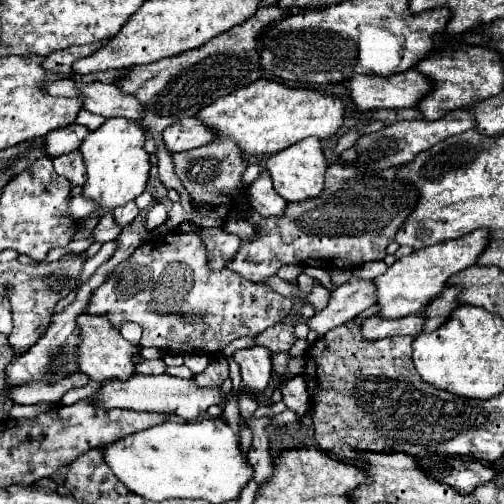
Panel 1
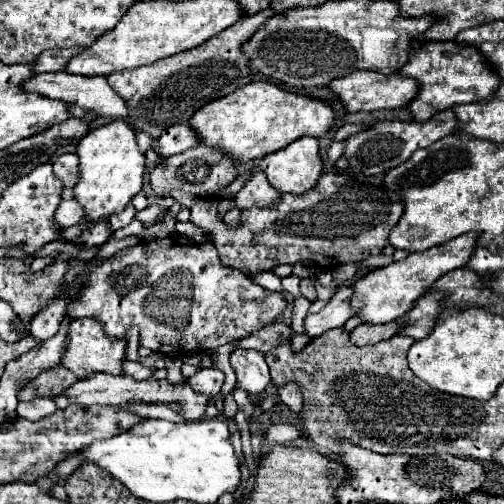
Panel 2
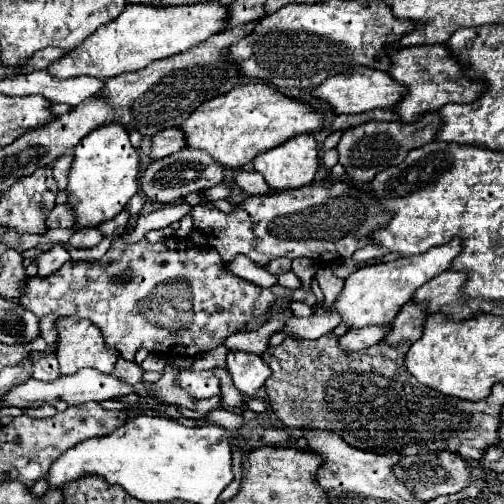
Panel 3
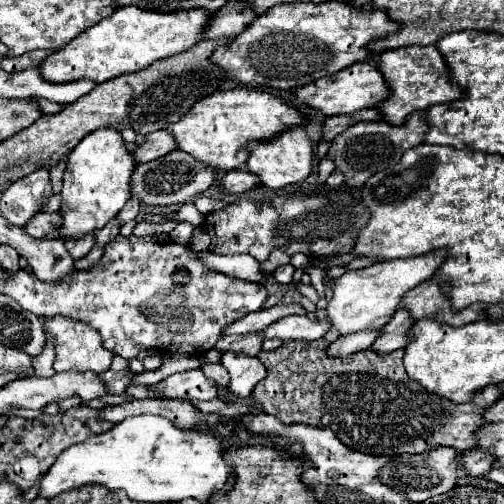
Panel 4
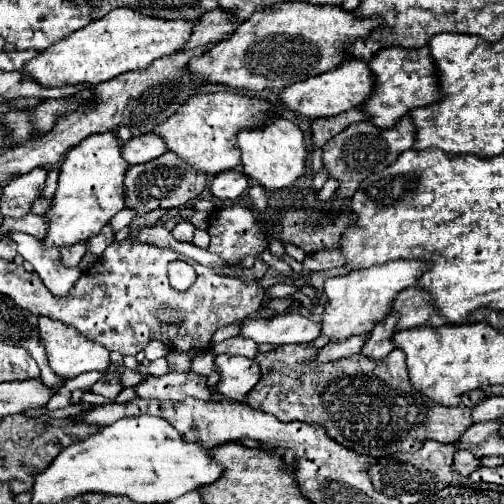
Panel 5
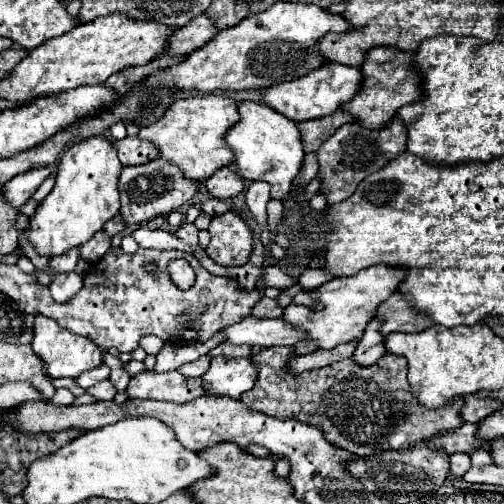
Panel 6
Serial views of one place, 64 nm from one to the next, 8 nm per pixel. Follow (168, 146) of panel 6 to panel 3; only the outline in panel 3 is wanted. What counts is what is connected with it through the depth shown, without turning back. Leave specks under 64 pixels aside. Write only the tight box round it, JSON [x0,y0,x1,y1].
[180,84,322,170]

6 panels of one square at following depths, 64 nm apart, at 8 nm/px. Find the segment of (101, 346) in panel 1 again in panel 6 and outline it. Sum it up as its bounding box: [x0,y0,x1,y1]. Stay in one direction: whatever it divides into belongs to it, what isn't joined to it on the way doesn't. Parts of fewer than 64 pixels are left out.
[32,314,102,378]

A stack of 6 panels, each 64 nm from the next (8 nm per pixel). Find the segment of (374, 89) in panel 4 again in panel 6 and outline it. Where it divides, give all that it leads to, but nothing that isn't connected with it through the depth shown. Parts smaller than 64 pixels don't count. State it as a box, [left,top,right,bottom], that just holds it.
[262,64,360,122]

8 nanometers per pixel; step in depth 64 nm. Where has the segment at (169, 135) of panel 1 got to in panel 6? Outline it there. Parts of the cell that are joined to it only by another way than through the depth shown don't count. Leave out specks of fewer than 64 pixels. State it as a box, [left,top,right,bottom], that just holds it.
[112,136,156,166]

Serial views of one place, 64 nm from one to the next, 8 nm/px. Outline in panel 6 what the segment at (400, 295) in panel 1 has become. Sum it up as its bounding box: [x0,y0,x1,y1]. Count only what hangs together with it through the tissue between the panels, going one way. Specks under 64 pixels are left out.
[282,264,400,350]

